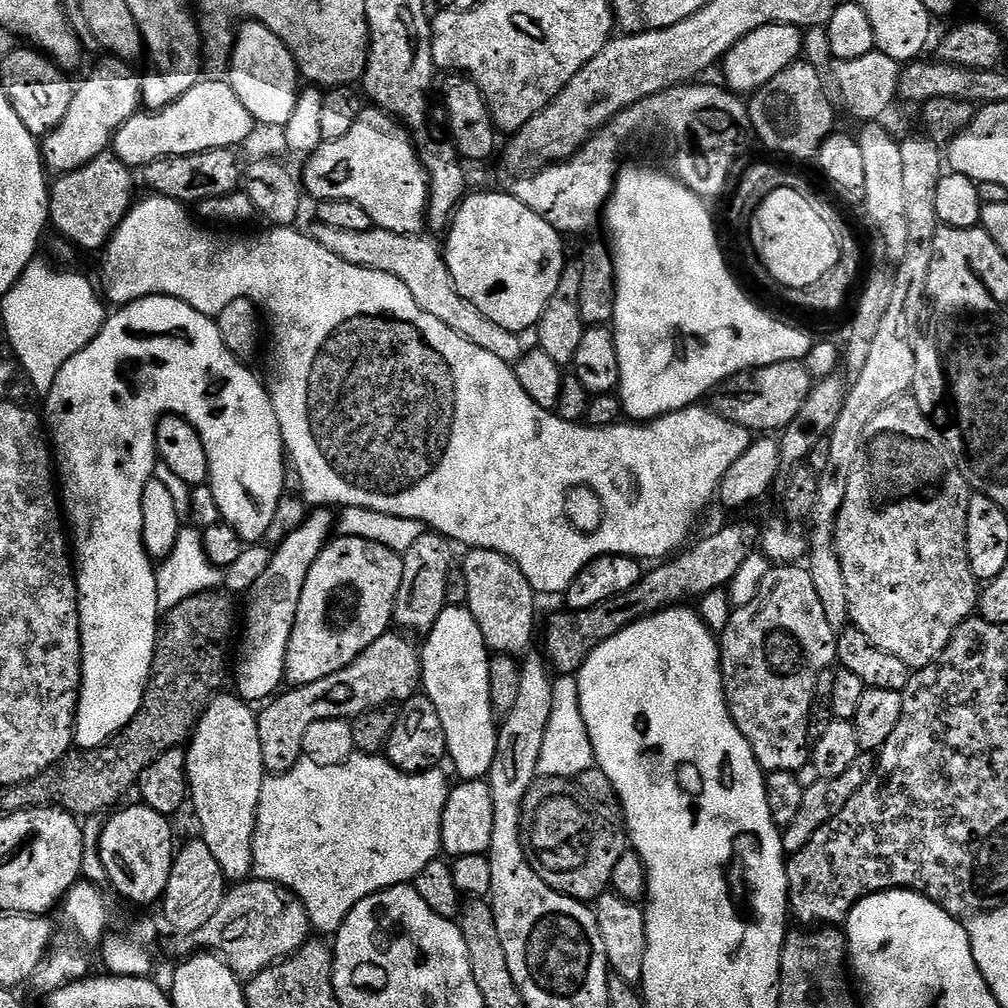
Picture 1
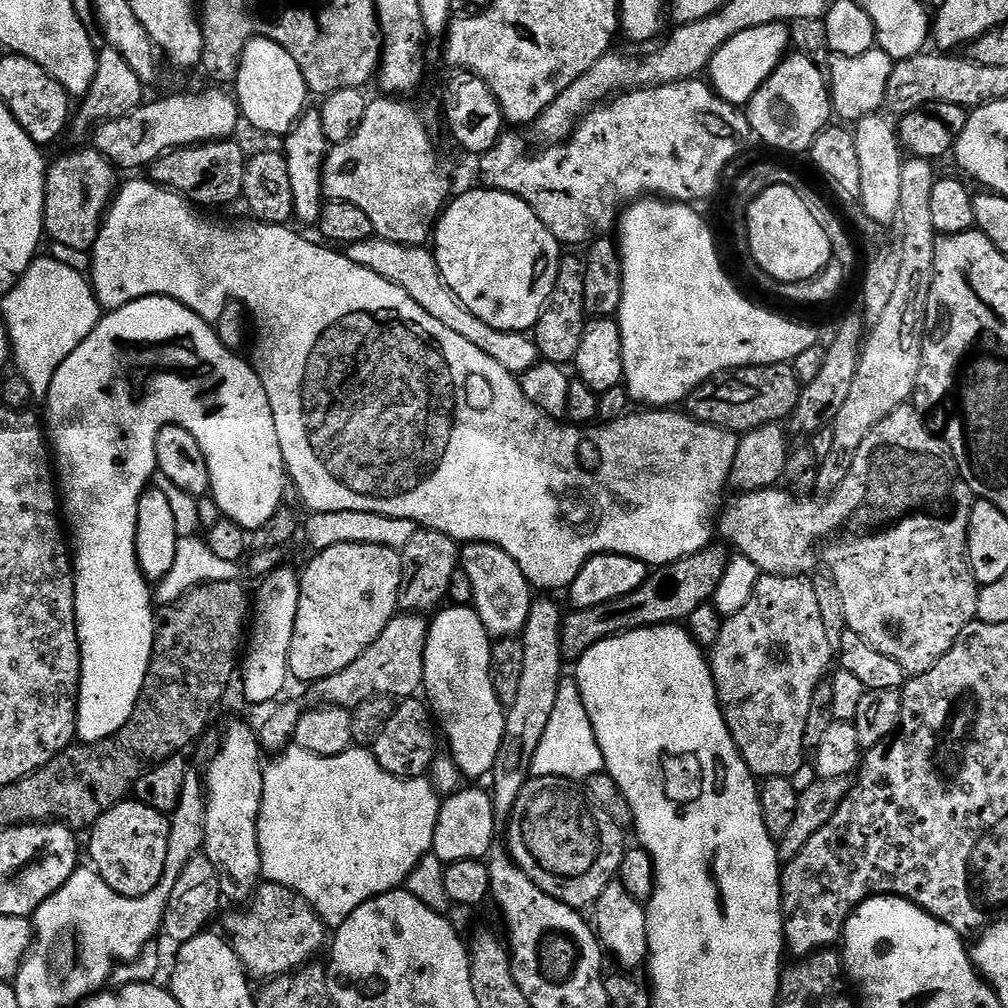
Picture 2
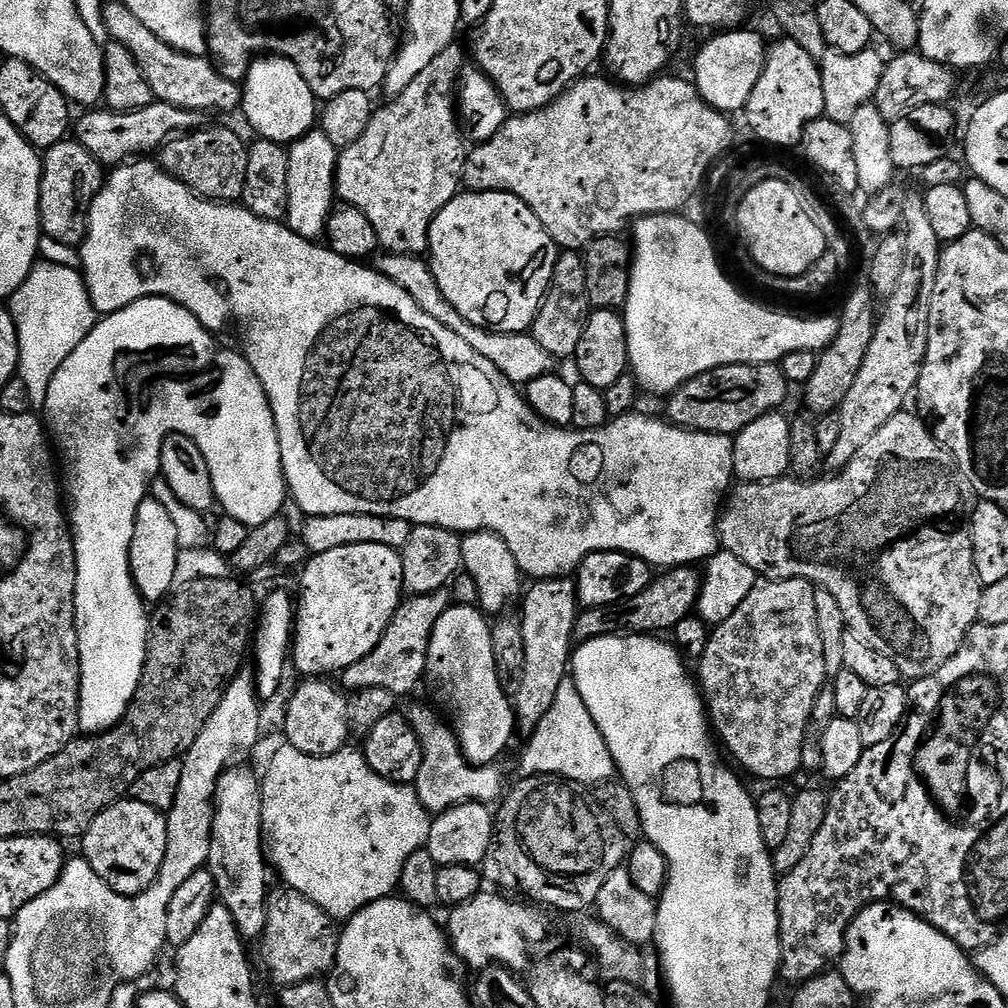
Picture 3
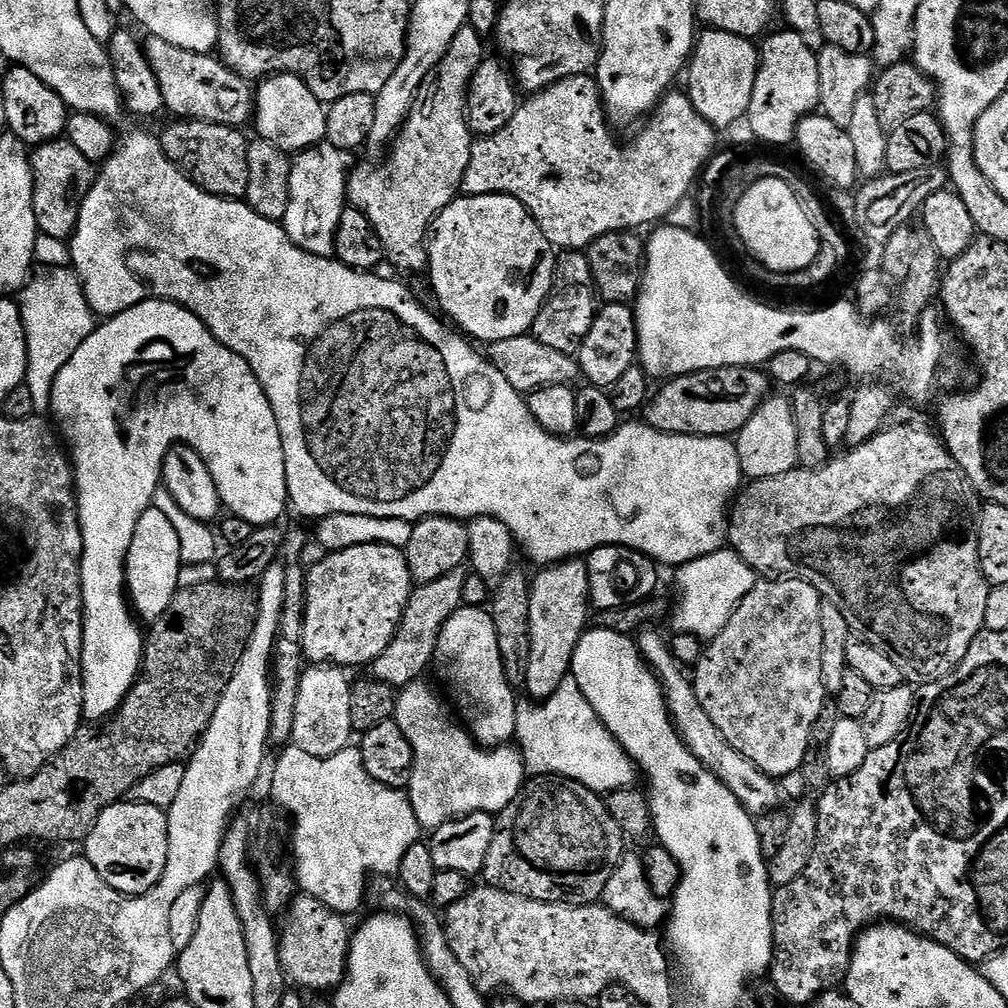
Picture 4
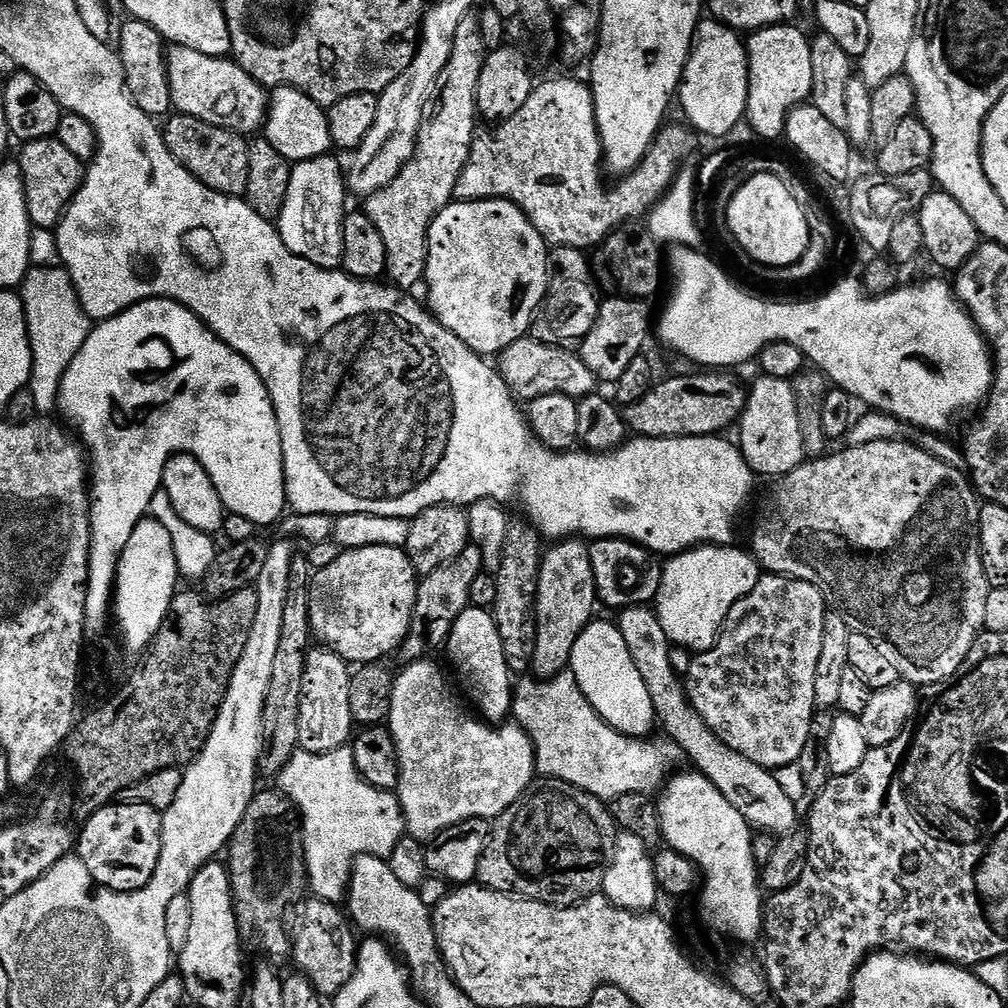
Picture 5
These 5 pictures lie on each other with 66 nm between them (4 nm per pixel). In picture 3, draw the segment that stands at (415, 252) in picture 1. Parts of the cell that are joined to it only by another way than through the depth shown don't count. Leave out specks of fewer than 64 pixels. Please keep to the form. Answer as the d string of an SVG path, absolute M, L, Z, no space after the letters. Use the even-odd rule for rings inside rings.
M390 252L381 255L375 261L374 267L387 280L394 282L394 286L402 286L402 290L406 290L406 294L410 294L414 298L414 302L418 302L418 306L422 306L422 310L426 310L426 314L430 314L430 318L438 318L438 322L442 322L442 326L454 330L454 334L458 334L458 338L462 338L462 342L466 342L471 348L478 350L478 354L482 354L482 358L486 358L486 362L494 362L494 366L498 366L500 373L511 384L526 386L530 382L534 382L534 378L542 378L553 371L554 358L550 354L546 354L546 350L542 350L542 346L538 346L536 339L528 332L491 332L488 328L479 328L466 318L462 318L462 314L458 314L458 310L454 310L454 306L450 306L450 302L446 302L432 273L432 265L427 259Z

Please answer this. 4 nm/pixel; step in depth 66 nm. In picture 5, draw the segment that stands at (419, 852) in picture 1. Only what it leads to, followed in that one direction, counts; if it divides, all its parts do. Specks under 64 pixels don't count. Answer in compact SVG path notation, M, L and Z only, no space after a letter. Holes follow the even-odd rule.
M345 746L326 754L314 754L313 752L298 750L290 758L290 762L286 762L286 766L278 777L278 783L280 783L278 784L279 791L283 792L295 804L297 812L300 813L304 830L304 857L306 858L306 866L308 867L308 887L315 899L329 900L330 903L339 905L348 895L348 883L352 877L352 864L355 862L357 856L361 854L375 854L381 858L386 858L394 850L394 846L398 846L398 842L405 839L404 811L400 805L400 797L396 795L395 791L370 786L361 778L360 772L356 768L356 759L351 747Z

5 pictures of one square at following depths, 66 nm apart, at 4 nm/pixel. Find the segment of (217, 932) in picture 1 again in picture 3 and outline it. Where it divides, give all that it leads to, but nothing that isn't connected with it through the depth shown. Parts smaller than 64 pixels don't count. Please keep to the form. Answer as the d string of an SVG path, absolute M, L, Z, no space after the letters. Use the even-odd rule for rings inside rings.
M287 886L273 887L268 893L268 917L264 927L264 964L280 986L301 984L324 978L336 967L337 925L310 898ZM336 927L336 928L335 928Z

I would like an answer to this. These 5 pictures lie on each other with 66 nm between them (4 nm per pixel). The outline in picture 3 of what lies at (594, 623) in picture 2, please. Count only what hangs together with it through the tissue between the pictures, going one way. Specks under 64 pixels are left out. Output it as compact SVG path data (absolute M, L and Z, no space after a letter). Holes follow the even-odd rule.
M692 566L669 568L651 580L642 594L634 594L634 598L623 600L620 604L584 608L576 617L575 639L583 642L617 634L671 633L683 619L691 617L697 611L702 576L696 571Z

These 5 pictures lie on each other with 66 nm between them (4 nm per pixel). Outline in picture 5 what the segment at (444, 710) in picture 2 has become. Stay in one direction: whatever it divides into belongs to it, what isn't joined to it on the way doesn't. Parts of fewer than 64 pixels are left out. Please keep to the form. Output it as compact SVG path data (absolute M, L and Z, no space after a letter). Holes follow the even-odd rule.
M471 606L462 610L448 635L447 652L465 694L472 699L471 707L493 726L505 723L512 711L514 673L506 666L506 657L502 654L502 637L498 634L498 626L491 611Z

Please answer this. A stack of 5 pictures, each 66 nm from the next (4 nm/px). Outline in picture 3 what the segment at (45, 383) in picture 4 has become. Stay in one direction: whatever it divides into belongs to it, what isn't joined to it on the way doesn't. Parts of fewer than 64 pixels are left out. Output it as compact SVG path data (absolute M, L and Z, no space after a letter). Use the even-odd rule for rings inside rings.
M41 235L38 256L41 261L49 260L52 264L37 263L26 278L26 282L22 282L20 289L10 298L12 320L16 324L16 333L20 339L18 378L26 382L30 390L30 402L36 410L43 409L47 405L50 382L54 382L58 370L64 367L66 361L72 359L74 350L78 350L80 343L92 333L92 329L98 323L98 313L96 307L92 305L88 288L84 285L84 277L77 271L80 268L80 249Z

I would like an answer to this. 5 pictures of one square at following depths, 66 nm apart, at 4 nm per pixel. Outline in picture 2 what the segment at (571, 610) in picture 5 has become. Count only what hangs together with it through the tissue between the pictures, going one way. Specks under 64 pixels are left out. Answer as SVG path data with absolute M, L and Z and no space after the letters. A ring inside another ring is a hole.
M533 599L530 618L526 618L526 626L522 633L522 682L518 689L518 698L514 698L514 702L507 709L502 746L490 773L492 805L496 808L497 817L500 818L512 815L512 807L514 802L518 802L518 794L522 794L522 786L526 786L526 782L532 776L534 753L538 750L538 742L542 742L542 734L546 734L550 713L561 703L558 686L565 675L566 667L560 645L564 618L565 613L560 612L554 601Z

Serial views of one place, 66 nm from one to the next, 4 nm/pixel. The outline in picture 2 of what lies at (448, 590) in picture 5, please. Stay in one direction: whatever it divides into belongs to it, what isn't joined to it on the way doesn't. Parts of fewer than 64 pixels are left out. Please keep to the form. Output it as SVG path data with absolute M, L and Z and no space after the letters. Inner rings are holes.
M397 614L378 634L378 638L361 656L354 658L346 670L338 670L325 680L311 685L313 701L324 706L353 709L375 696L412 698L424 687L424 659L428 641L429 621L420 614Z

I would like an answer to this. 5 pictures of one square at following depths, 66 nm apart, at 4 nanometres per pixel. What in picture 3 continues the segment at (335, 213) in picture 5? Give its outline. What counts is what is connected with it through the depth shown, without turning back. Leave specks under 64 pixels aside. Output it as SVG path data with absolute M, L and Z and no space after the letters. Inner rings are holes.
M319 130L307 132L300 140L295 140L288 148L290 162L290 198L288 199L288 215L286 223L294 234L313 242L319 241L328 230L328 216L331 214L336 194L336 157L338 149L326 134Z

